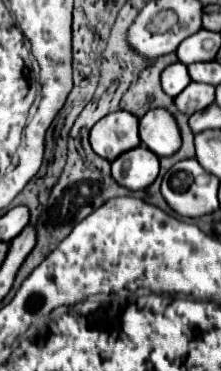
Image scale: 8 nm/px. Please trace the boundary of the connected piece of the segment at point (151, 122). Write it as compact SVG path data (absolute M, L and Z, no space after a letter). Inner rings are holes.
M162 107L148 111L140 119L140 139L158 157L174 155L182 145L180 129L174 115Z

